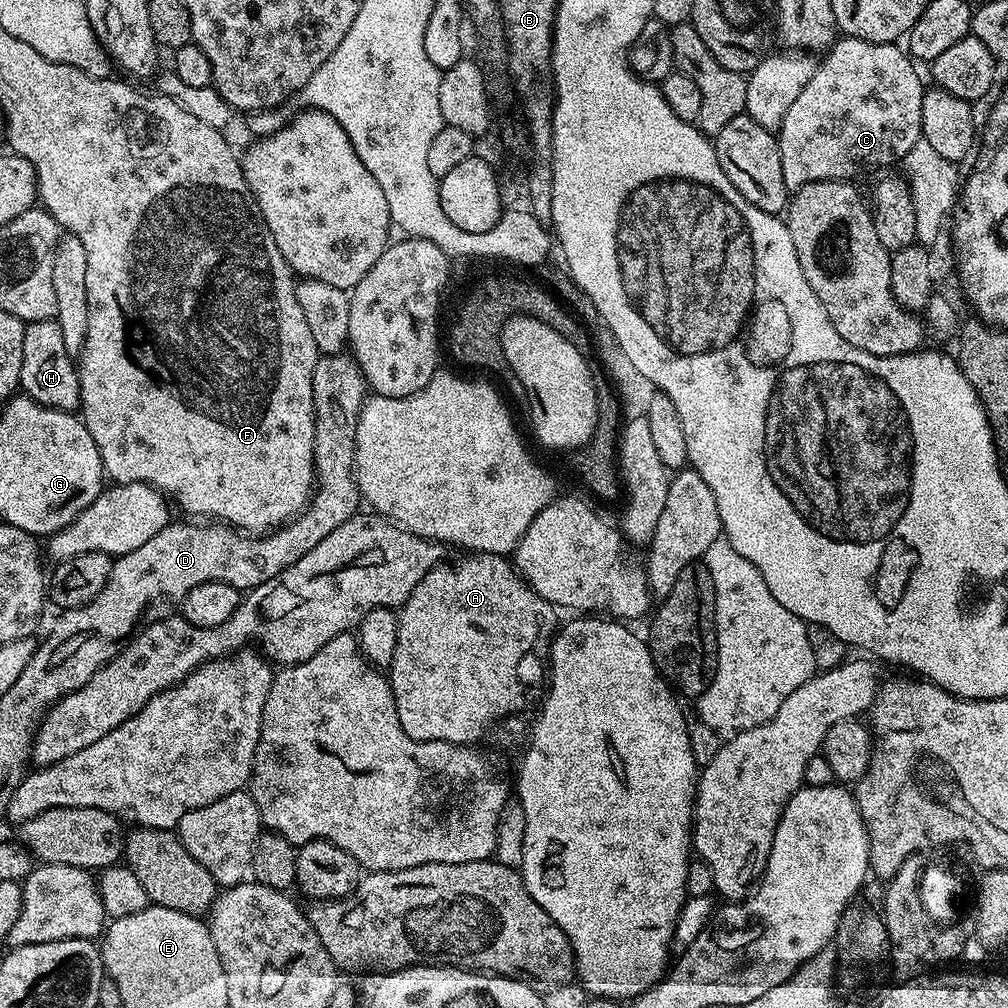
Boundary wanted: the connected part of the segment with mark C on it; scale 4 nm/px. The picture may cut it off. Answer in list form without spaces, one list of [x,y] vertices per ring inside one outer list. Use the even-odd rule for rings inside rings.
[[[844,36],[823,56],[802,94],[798,94],[790,110],[786,110],[786,118],[782,118],[782,126],[778,129],[782,178],[789,190],[823,180],[855,181],[855,176],[871,168],[884,168],[895,160],[896,163],[903,161],[908,151],[922,139],[922,98],[926,84],[920,81],[911,55],[899,43],[879,44]]]

